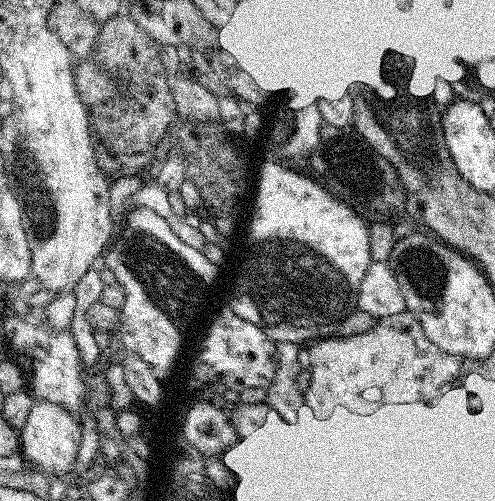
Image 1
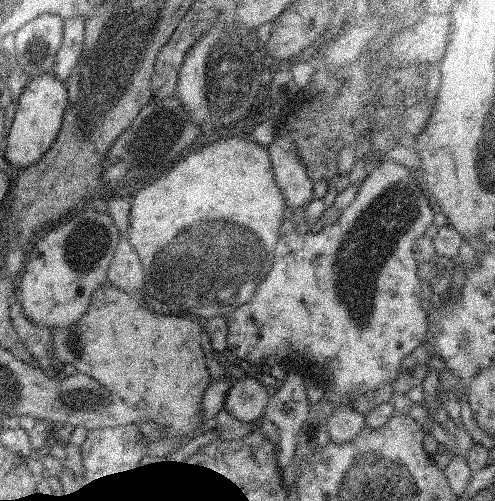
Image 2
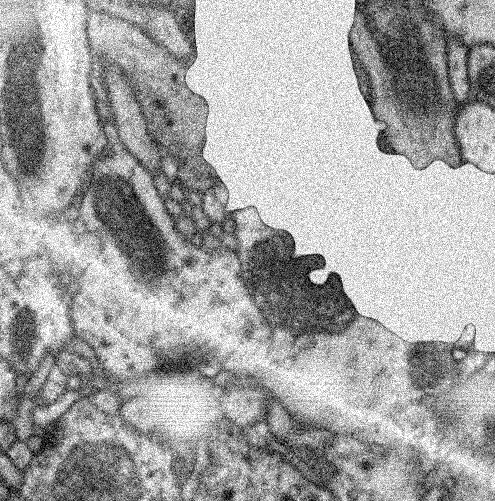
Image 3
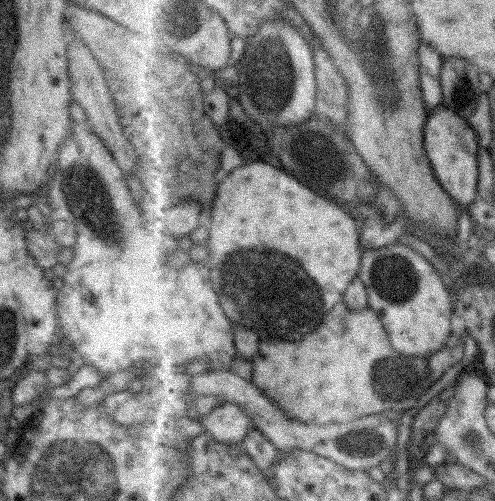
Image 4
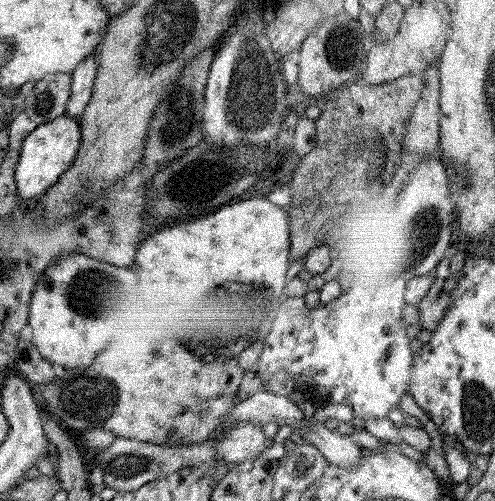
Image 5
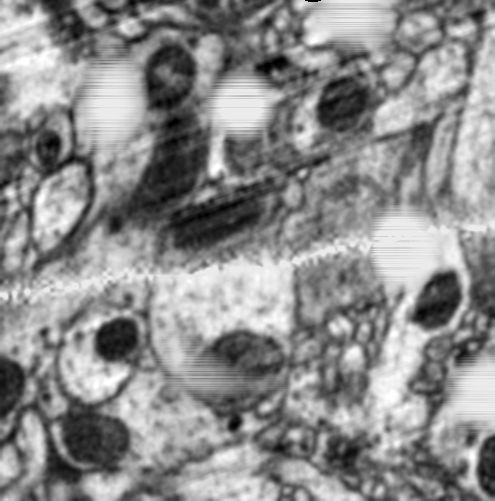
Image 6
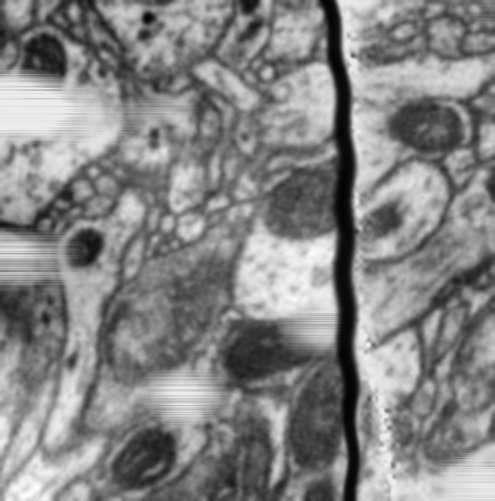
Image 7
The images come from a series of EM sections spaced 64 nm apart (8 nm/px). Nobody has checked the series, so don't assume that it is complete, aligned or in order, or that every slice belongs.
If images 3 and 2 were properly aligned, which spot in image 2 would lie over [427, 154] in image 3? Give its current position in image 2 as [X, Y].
[92, 127]

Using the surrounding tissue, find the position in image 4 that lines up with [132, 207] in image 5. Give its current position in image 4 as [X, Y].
[367, 186]

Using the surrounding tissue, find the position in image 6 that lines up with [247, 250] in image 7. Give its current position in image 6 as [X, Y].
[283, 318]

